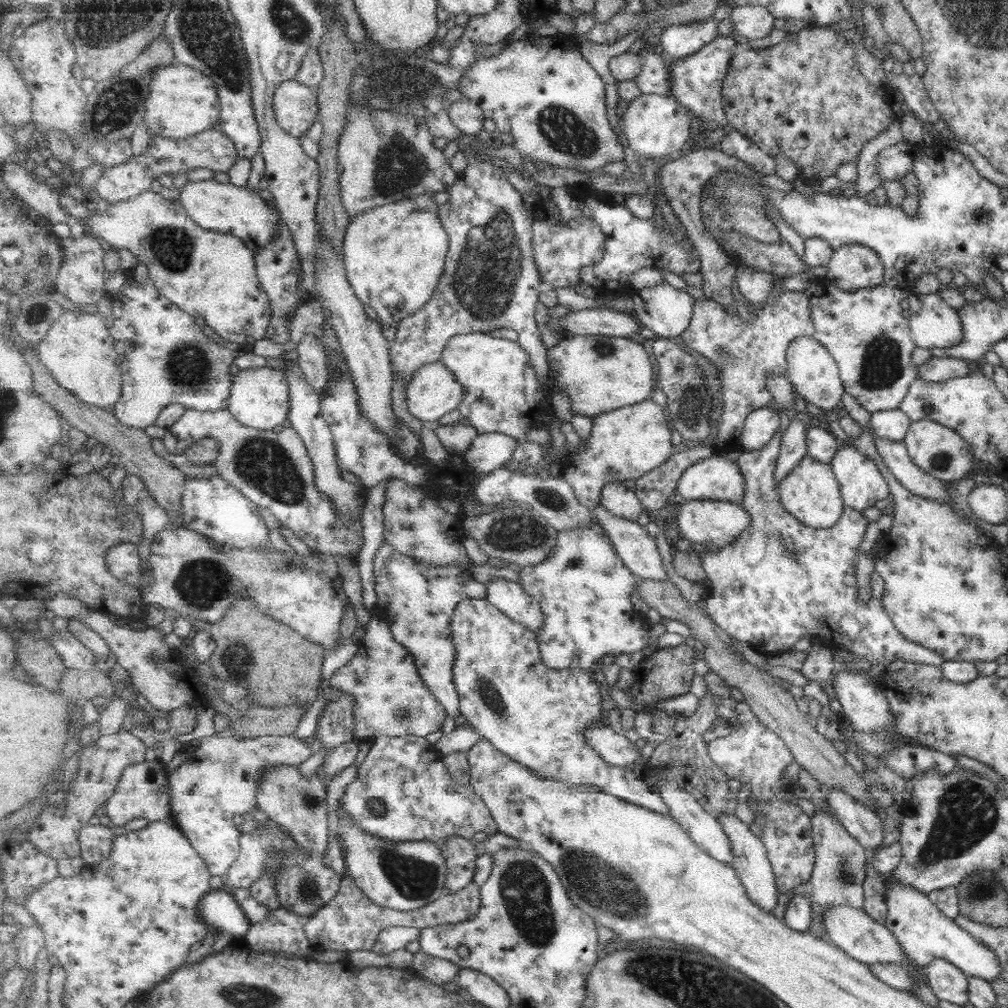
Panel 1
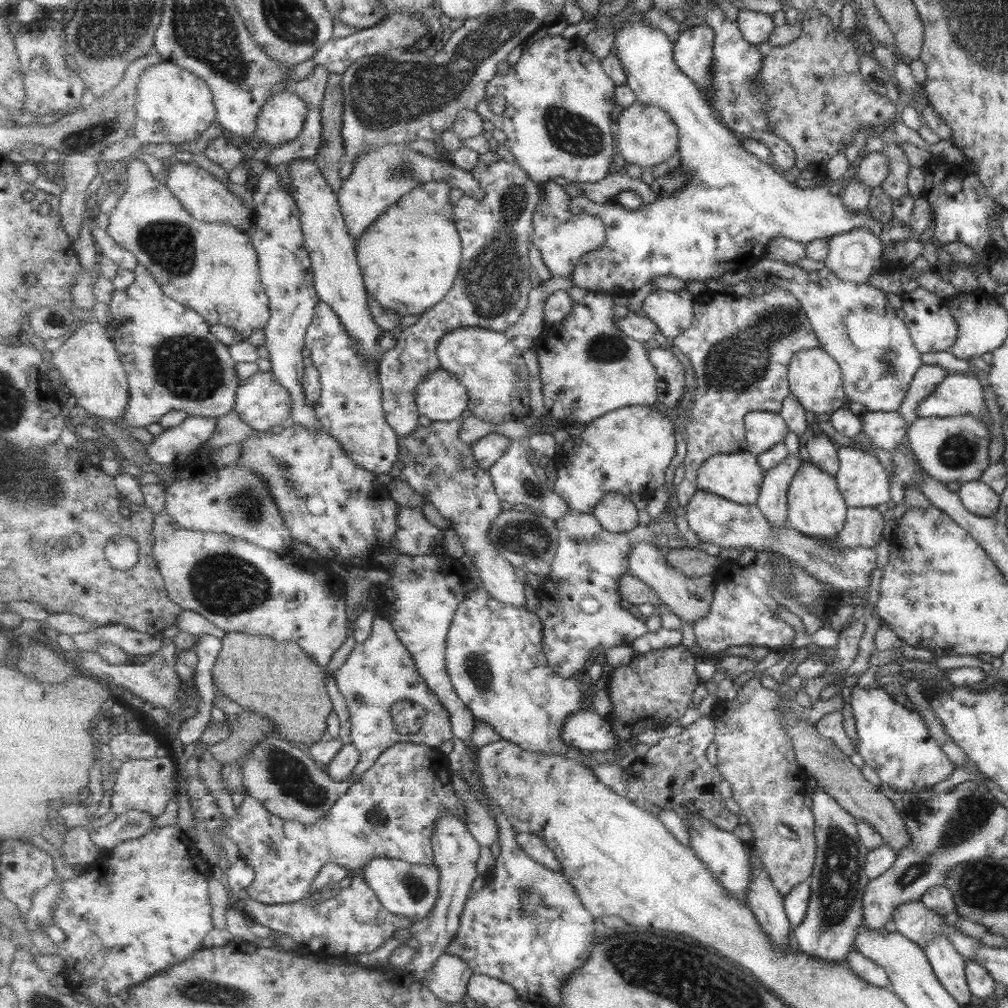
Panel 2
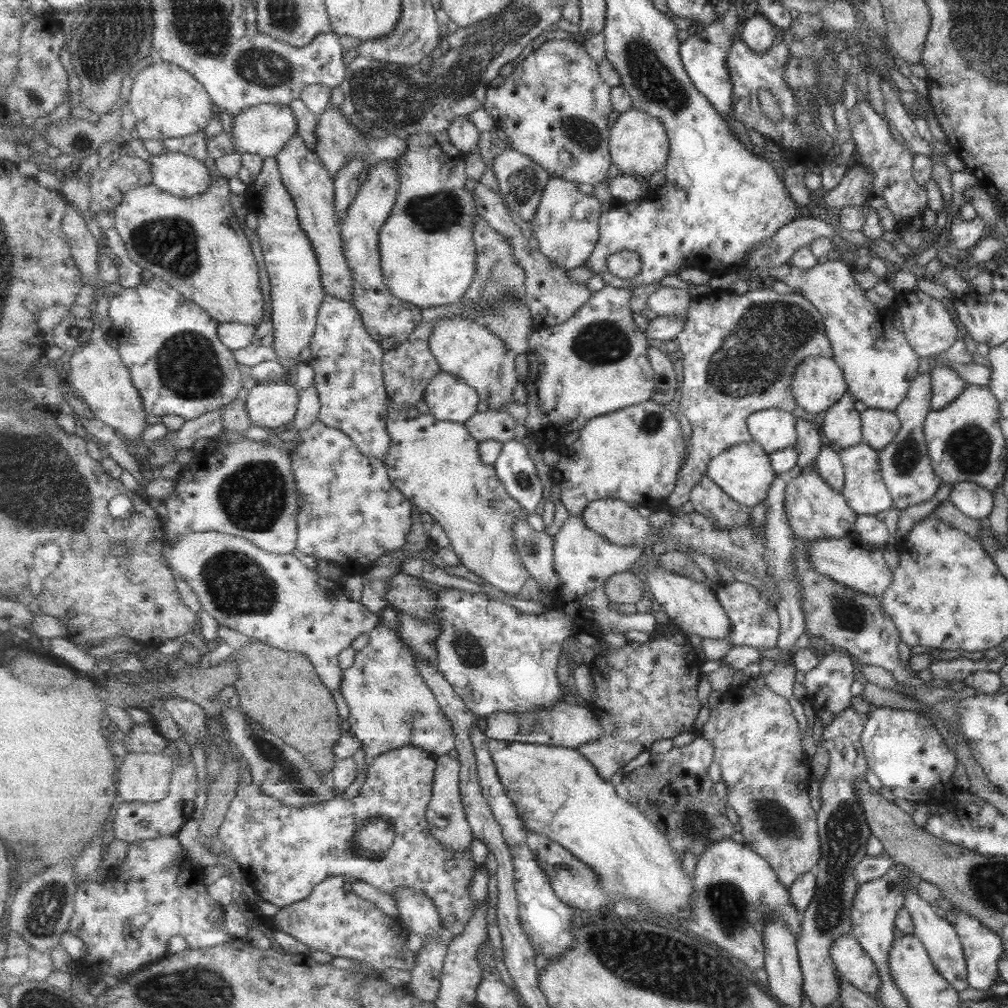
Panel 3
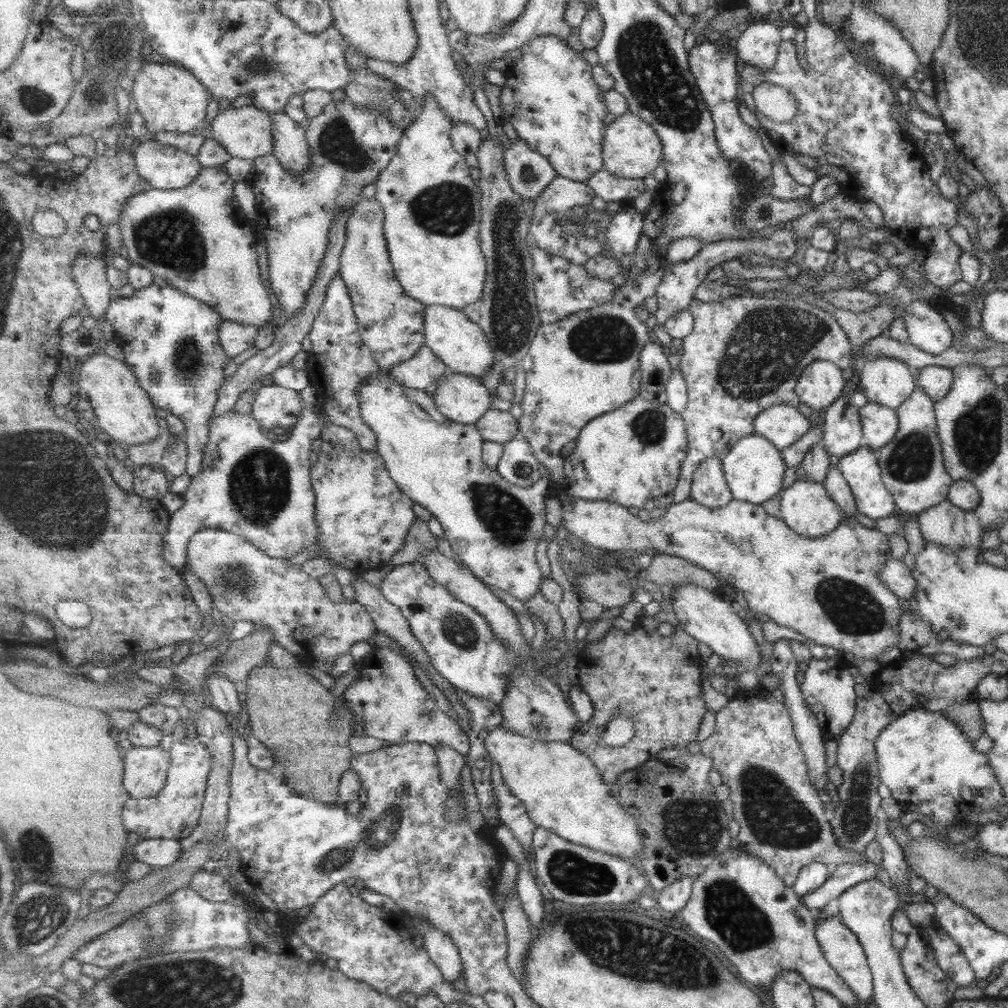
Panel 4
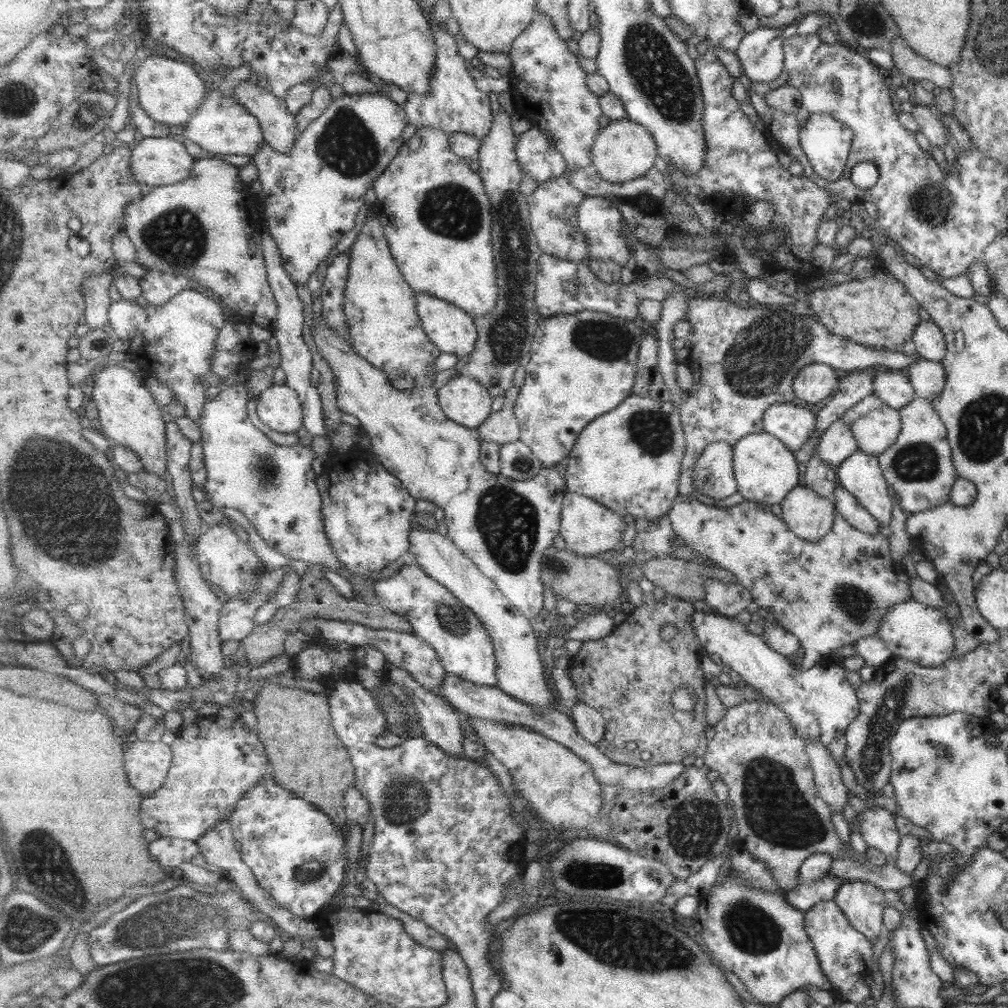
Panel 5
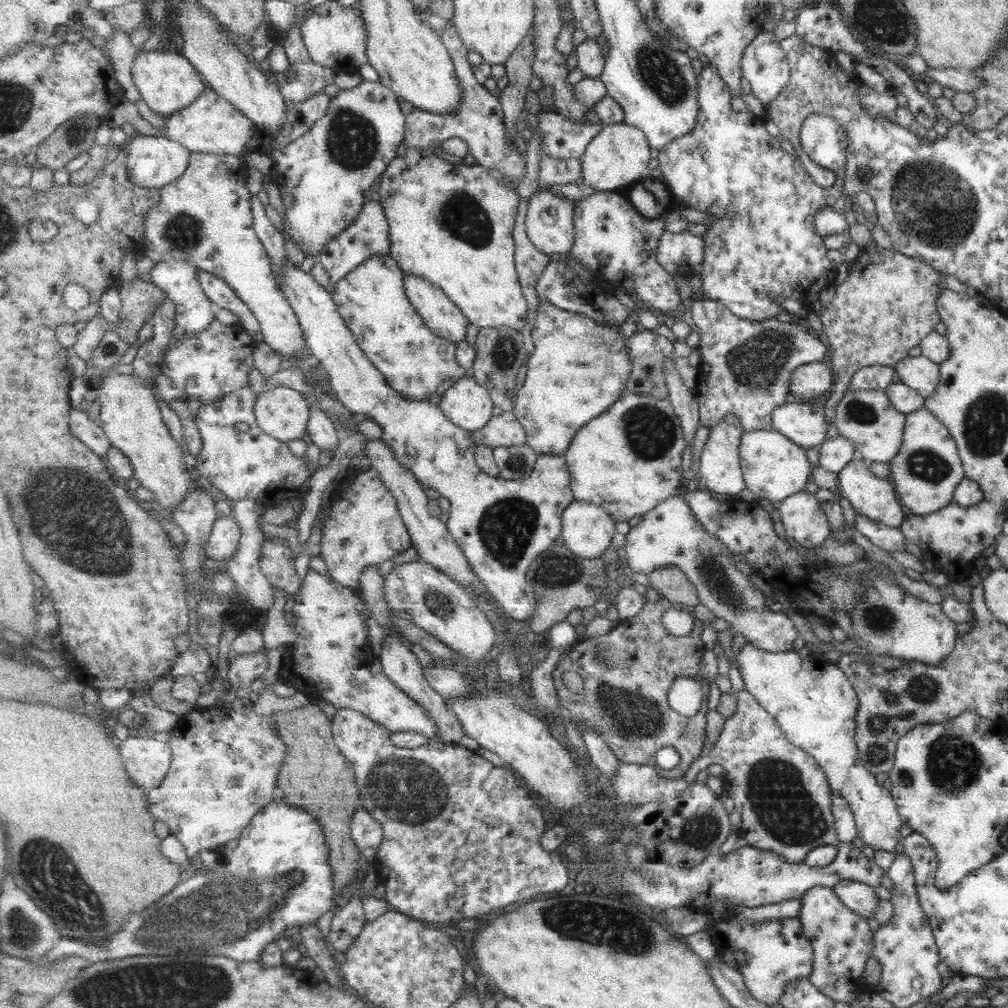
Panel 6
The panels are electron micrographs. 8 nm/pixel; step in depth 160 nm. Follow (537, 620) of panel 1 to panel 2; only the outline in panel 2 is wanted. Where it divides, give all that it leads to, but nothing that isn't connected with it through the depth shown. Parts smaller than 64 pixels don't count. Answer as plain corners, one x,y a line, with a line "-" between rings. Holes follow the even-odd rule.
464,419
454,421
432,421
428,427
420,425
409,435
401,438
399,461
404,464
403,470
397,479
405,485
409,485
411,490
421,494
425,501
431,502
438,512
446,520
452,522
451,528
457,532
463,542
465,554
471,555
476,570
480,576
481,586
489,591
489,595
497,601
504,601
515,607
525,607
525,583
517,578
514,564
511,564
496,549
496,544
490,539
492,526
499,519
501,514
502,498
497,494
496,485
493,484
492,473
489,469
481,468
474,455
473,445
465,442
460,437
460,430

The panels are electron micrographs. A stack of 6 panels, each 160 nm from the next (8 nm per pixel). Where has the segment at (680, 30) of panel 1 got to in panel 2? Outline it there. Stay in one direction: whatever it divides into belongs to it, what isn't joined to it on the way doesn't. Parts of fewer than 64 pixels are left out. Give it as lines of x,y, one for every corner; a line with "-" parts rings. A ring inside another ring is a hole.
700,24
683,31
675,42
676,63
692,77
701,89
712,89
712,64
716,32
712,26

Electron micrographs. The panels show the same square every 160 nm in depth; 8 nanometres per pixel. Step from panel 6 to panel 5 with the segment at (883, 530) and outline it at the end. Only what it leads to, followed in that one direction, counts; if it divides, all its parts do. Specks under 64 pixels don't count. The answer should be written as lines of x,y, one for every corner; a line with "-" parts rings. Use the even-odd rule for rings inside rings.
837,484
832,490
835,514
841,516
847,524
859,532
872,535
879,533
877,522
841,485

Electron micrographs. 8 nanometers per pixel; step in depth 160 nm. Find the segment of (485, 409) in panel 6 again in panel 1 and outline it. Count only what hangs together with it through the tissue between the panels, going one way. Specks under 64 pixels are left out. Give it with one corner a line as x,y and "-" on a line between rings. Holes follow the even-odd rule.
442,361
423,365
415,371
410,385
406,386
406,403
411,415
423,421
426,425
433,425
449,412
457,410
465,397
464,385
445,366

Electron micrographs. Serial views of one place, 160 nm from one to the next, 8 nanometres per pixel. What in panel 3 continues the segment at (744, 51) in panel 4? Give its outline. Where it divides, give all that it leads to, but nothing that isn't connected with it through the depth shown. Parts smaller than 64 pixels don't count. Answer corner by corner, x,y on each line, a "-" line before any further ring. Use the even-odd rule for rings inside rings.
756,14
744,22
740,37
755,51
767,52
778,41
777,31
763,14

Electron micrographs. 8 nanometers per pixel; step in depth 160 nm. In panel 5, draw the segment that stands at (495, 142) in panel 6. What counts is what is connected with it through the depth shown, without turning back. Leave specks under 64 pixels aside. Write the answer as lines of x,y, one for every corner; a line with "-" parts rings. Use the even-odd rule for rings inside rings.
431,9
431,14
427,17
436,35
438,46
439,56
434,68
436,75
433,75
430,93
407,94
406,102
403,105
408,123
415,126
416,130
437,128
448,135
463,132
483,142
483,139
488,138
489,132
492,131
496,119
491,115
489,93
475,86
475,78
467,71
468,61
460,55
460,45
457,44
456,36
445,30
442,24
432,17
432,11

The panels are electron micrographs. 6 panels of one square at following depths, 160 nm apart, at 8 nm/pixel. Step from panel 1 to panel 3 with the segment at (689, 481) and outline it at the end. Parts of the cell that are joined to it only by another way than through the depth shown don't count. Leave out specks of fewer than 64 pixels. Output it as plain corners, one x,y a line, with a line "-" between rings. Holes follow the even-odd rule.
755,439
751,442
736,444
709,463
706,475
714,480
733,500
748,507
761,504
771,491
772,484
778,476
772,465
772,457

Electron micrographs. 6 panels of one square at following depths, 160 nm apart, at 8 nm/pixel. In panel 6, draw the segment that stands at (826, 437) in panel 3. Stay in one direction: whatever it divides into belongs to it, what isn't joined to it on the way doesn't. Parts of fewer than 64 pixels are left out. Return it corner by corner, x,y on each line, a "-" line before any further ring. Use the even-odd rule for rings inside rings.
837,433
831,435
829,440
824,440
818,452
818,466
835,475
840,468
854,458
853,445

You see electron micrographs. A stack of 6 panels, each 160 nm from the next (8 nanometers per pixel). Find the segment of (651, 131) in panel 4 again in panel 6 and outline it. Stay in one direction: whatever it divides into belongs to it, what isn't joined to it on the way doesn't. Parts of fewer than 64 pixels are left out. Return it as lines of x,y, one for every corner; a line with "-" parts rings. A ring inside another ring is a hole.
624,122
615,125
605,125
603,131
581,158
583,184
596,191
615,191
624,187
630,188
646,177
650,169
651,148
648,138
639,129

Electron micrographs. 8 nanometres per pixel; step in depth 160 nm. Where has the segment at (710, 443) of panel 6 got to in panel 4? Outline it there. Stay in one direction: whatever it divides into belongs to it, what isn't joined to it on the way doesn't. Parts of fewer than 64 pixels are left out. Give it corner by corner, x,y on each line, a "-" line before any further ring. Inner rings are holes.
721,457
708,458
698,467
693,479
691,498
709,508
723,508
732,502
734,496

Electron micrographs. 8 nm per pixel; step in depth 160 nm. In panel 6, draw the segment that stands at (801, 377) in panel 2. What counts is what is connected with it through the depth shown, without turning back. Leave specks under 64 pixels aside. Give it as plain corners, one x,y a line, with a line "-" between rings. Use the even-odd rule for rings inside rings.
822,362
807,363
792,372
789,388
798,401
810,402
831,386
831,378
829,368

